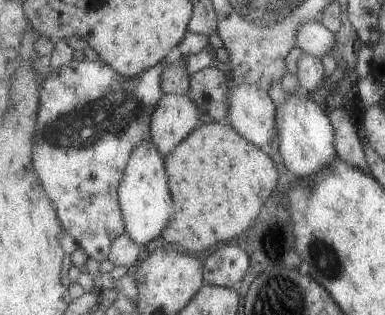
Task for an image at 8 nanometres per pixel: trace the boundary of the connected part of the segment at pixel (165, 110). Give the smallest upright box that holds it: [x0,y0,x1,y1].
[152,93,199,158]

